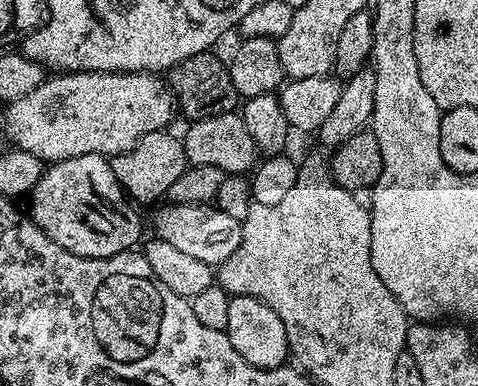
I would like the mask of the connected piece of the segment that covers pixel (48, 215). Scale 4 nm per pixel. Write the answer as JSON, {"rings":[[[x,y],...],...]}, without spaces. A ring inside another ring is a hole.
{"rings":[[[80,154],[80,158],[53,161],[43,171],[40,182],[36,182],[34,191],[28,197],[29,215],[35,224],[64,250],[84,258],[108,258],[121,252],[131,251],[138,239],[141,241],[142,220],[138,217],[139,209],[135,207],[129,196],[123,192],[120,182],[116,182],[116,174],[112,174],[112,166],[107,157],[100,154]]]}

